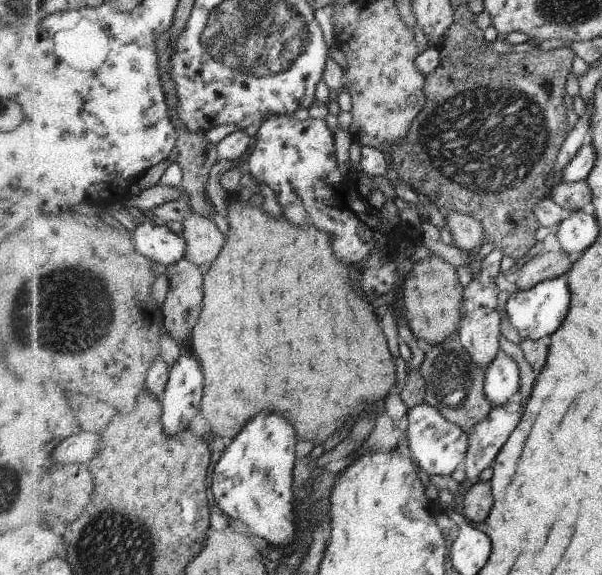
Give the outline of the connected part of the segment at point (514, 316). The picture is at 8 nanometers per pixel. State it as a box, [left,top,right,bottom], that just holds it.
[503,275,569,340]

